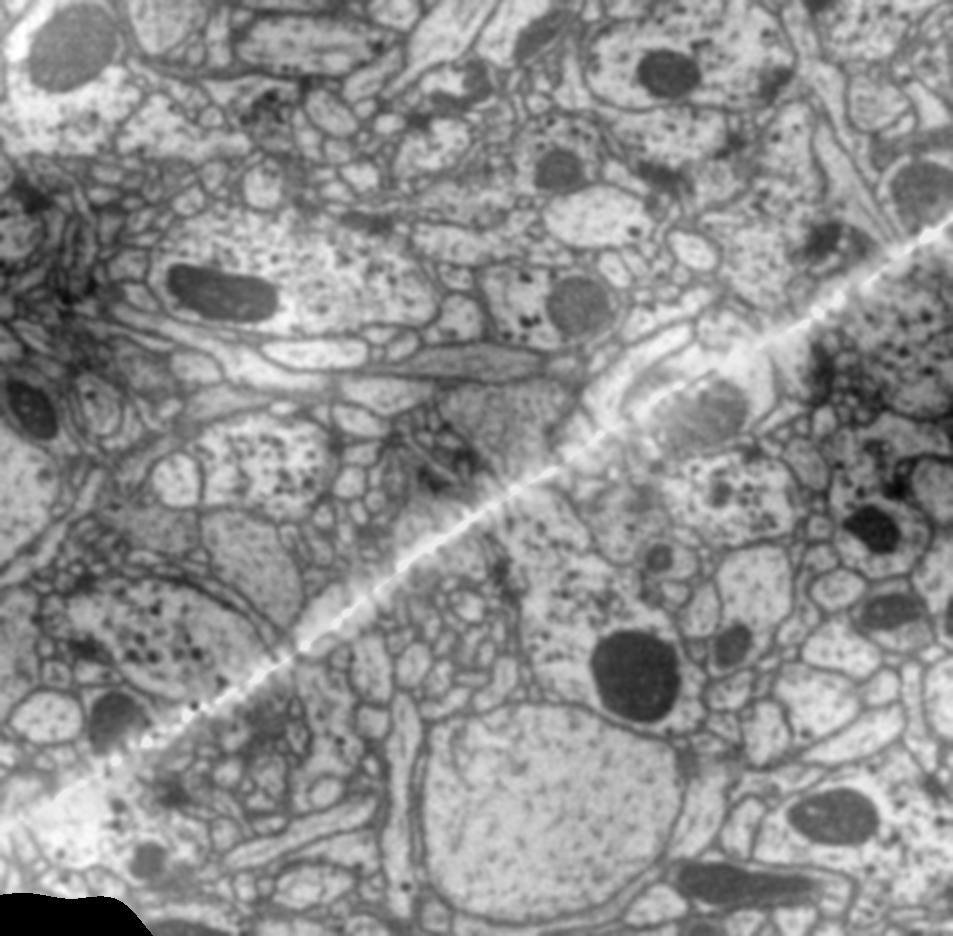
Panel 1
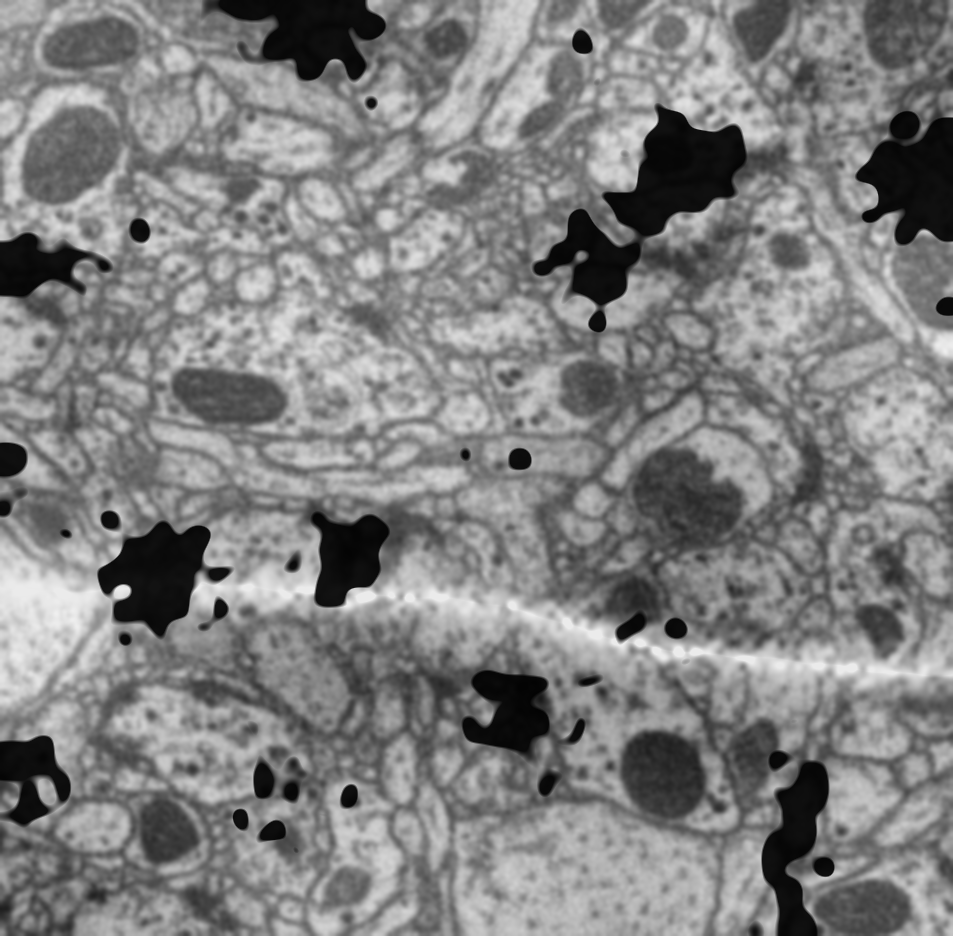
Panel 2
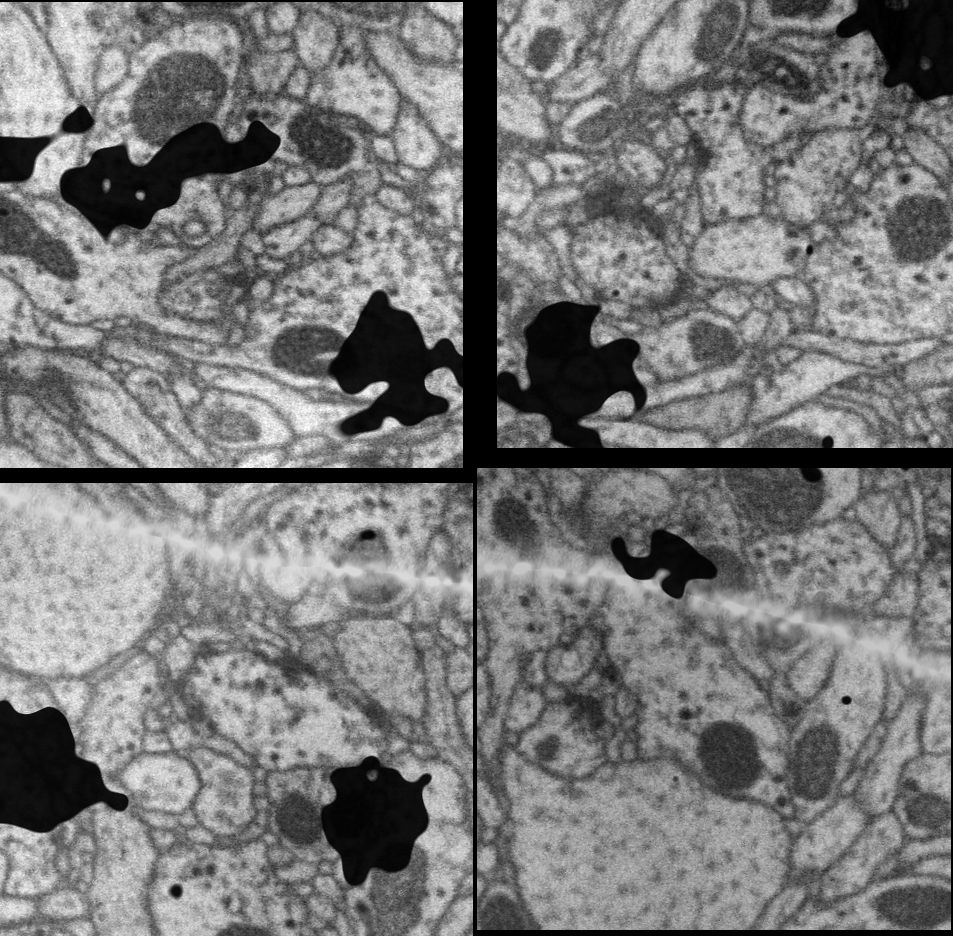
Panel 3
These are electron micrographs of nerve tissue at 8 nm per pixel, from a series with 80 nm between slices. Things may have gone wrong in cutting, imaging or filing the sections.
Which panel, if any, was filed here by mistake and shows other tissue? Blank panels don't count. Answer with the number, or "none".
none

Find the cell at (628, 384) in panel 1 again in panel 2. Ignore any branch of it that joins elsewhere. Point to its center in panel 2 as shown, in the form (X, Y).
(657, 432)

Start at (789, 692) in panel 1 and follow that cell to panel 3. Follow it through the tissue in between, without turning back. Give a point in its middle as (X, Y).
(937, 794)

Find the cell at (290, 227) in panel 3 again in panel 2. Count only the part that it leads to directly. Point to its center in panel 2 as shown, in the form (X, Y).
(191, 300)

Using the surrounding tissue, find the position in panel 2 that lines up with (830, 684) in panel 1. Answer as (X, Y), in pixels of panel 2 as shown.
(857, 775)

